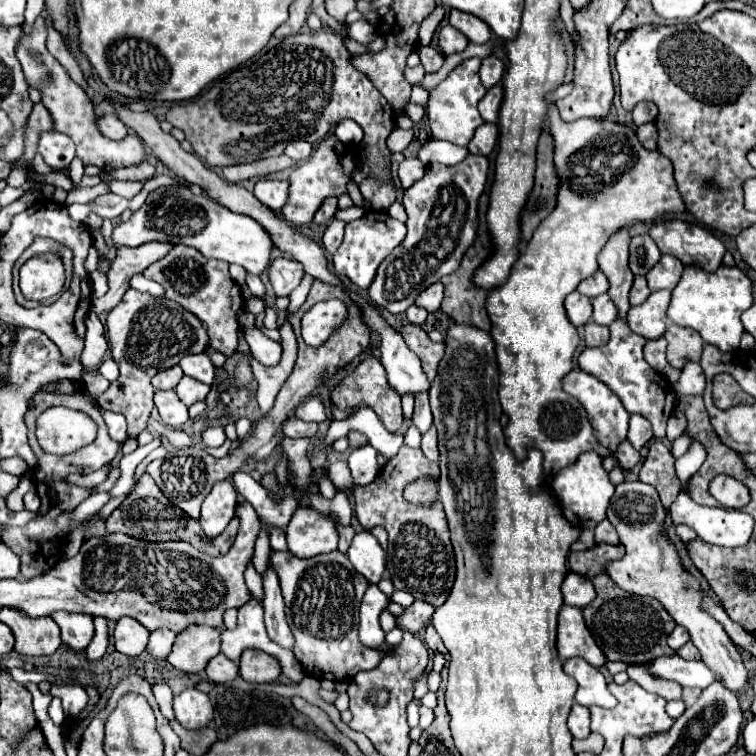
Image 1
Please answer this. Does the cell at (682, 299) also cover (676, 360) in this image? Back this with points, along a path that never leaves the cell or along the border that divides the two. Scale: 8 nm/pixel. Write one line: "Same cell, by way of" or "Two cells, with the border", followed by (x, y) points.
Two cells, with the border (669, 322), (673, 322), (675, 325), (684, 328), (694, 329), (703, 338), (704, 344)

